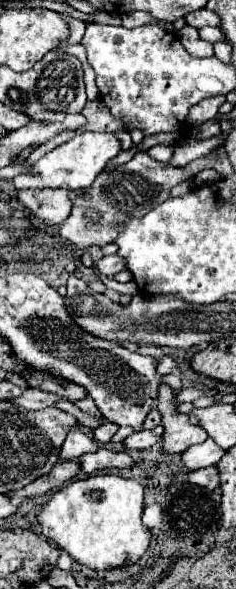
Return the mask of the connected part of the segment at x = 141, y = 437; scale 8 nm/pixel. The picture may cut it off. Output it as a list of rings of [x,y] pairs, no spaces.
[[[157,425],[157,427],[151,429],[151,431],[137,431],[137,433],[129,435],[129,437],[123,441],[123,447],[125,447],[127,451],[131,451],[131,449],[147,449],[147,447],[151,447],[153,443],[157,443],[157,441],[161,439],[161,435],[163,435],[163,425]]]

